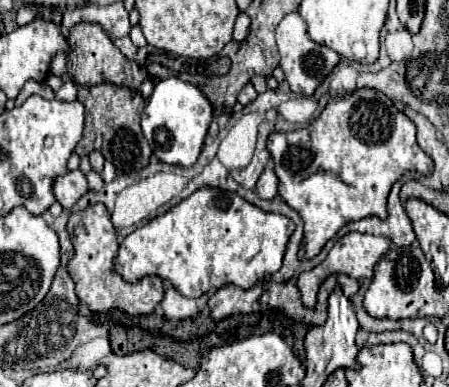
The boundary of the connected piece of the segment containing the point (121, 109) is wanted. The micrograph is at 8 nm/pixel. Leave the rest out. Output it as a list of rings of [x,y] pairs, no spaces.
[[[103,82],[97,86],[81,86],[77,100],[85,106],[85,130],[83,130],[81,142],[75,148],[79,156],[99,150],[121,172],[141,170],[149,164],[151,148],[145,142],[145,136],[141,134],[141,126],[139,126],[141,110],[145,108],[145,100],[139,92]]]

